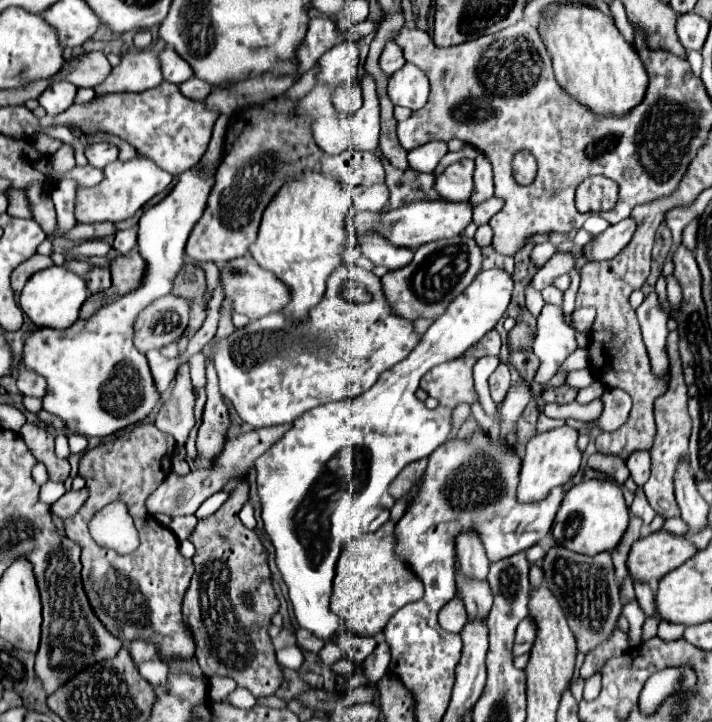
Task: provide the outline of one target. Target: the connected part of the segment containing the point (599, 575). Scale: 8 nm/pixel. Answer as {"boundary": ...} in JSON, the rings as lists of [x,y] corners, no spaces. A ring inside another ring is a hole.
{"boundary":[[[554,546],[546,552],[542,560],[544,580],[548,590],[560,600],[560,606],[566,614],[568,626],[576,636],[576,644],[580,652],[588,652],[596,648],[610,632],[616,628],[616,618],[622,612],[618,584],[614,580],[614,566],[608,552],[600,552],[596,556],[584,556],[570,552],[566,548]]]}

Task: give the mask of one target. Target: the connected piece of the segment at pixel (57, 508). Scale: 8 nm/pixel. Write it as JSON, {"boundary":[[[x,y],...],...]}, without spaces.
{"boundary":[[[86,488],[76,490],[76,492],[70,490],[70,492],[66,492],[60,500],[56,500],[56,502],[52,504],[52,512],[58,514],[60,518],[74,516],[74,514],[84,506],[86,498],[88,498],[88,490],[86,490]]]}

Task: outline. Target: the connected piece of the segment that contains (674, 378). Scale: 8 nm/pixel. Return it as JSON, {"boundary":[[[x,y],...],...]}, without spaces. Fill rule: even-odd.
{"boundary":[[[678,332],[668,334],[668,356],[670,356],[670,386],[668,390],[654,402],[654,418],[656,418],[656,440],[650,448],[652,456],[652,472],[648,482],[644,484],[644,492],[648,496],[650,506],[662,514],[664,518],[680,516],[680,508],[674,496],[674,474],[680,460],[688,458],[688,438],[692,432],[692,420],[688,416],[688,390],[682,376],[682,360],[678,354]]]}

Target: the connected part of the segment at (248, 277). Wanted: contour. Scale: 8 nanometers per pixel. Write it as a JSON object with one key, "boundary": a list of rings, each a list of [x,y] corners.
{"boundary":[[[250,254],[236,260],[228,260],[220,268],[220,282],[224,288],[224,298],[232,300],[232,310],[238,314],[246,314],[250,320],[258,320],[262,316],[278,312],[290,300],[288,288],[276,276],[272,276],[272,272],[260,268]]]}

